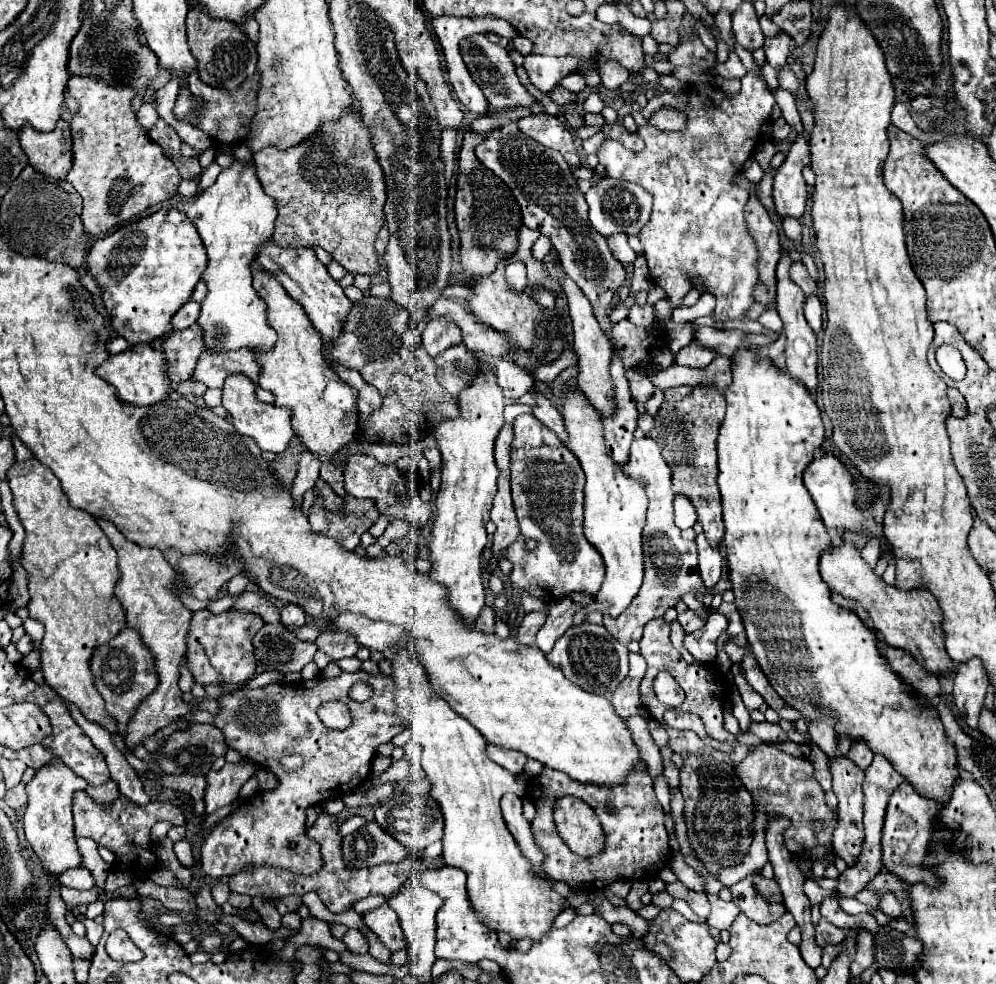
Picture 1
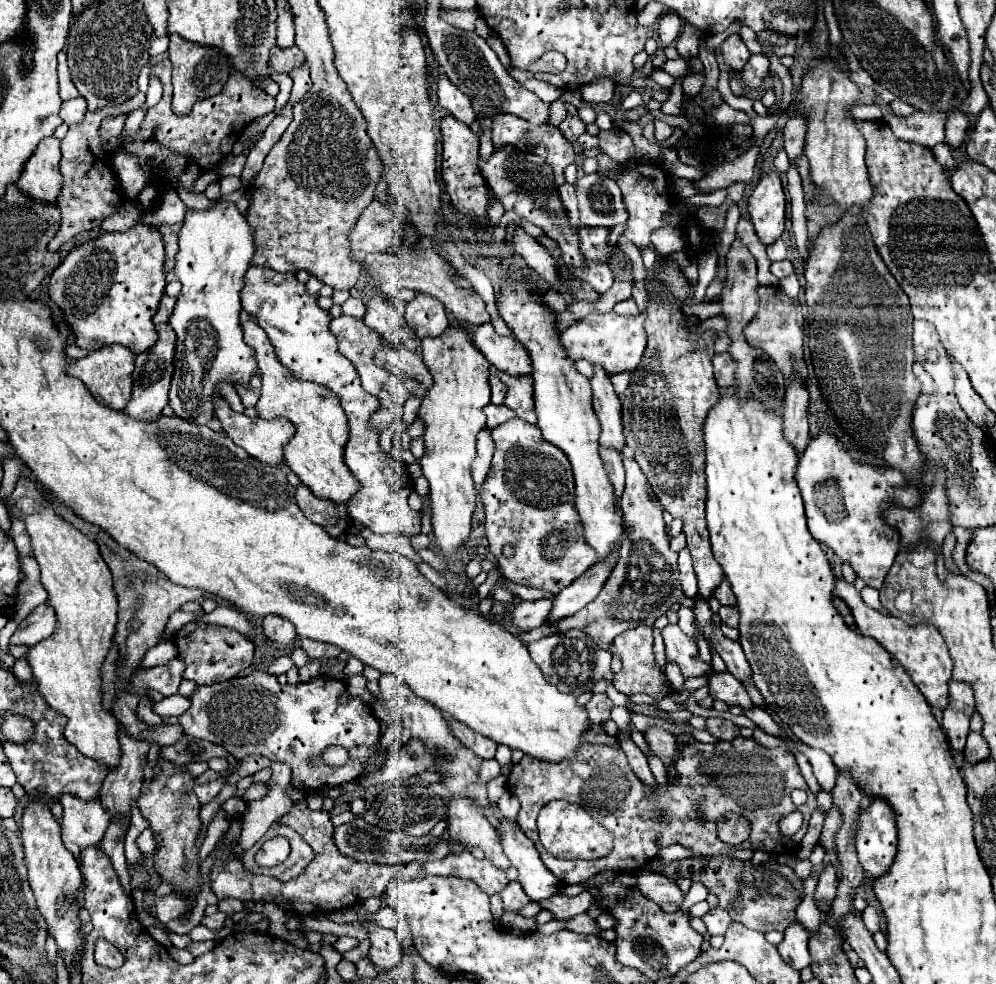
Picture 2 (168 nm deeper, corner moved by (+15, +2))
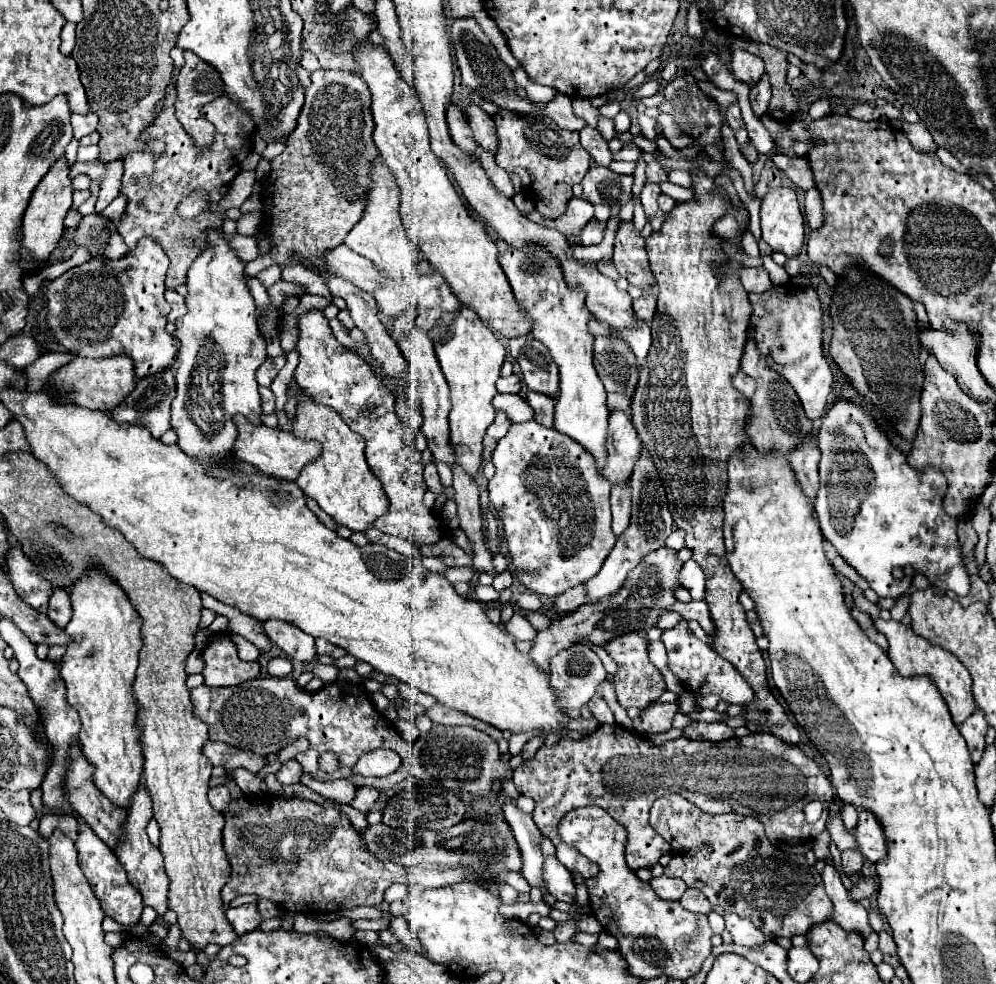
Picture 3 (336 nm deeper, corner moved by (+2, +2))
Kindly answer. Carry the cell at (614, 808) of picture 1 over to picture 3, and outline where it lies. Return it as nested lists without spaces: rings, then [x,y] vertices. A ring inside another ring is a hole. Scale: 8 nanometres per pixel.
[[[615,723],[615,727],[601,725],[581,741],[563,737],[555,747],[543,745],[531,759],[513,771],[517,791],[535,799],[533,819],[537,827],[553,841],[557,847],[557,859],[569,871],[579,871],[583,877],[595,875],[595,865],[585,859],[585,855],[563,843],[557,833],[557,825],[565,813],[587,805],[599,805],[611,817],[617,817],[617,823],[627,829],[625,859],[633,871],[653,867],[661,855],[671,851],[669,843],[649,825],[649,809],[653,801],[669,793],[691,799],[691,803],[703,807],[703,811],[711,815],[729,811],[753,815],[767,825],[767,837],[771,843],[781,839],[809,841],[825,829],[829,803],[833,801],[833,785],[819,765],[799,747],[787,747],[781,739],[771,737],[769,733],[719,743],[679,737],[665,745],[651,745],[637,731],[617,725],[619,723]],[[809,801],[823,803],[823,815],[817,825],[805,821],[803,807]]]

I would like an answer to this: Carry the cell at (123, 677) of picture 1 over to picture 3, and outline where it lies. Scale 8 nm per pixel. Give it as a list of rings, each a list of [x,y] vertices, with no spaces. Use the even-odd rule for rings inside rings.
[[[193,651],[189,657],[187,657],[187,675],[193,675],[193,673],[201,673],[205,669],[205,663],[201,659],[201,653],[199,651]]]

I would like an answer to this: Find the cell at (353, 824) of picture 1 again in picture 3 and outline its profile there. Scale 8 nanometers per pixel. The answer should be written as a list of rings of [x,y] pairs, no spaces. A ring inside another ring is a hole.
[[[360,787],[351,801],[351,807],[357,811],[363,811],[363,813],[369,813],[369,809],[377,801],[377,797],[379,797],[379,791],[375,787]]]

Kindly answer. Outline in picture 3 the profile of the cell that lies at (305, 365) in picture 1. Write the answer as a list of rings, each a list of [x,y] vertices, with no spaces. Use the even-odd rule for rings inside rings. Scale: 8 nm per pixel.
[[[297,391],[297,417],[291,425],[297,439],[315,439],[323,447],[321,457],[313,461],[313,465],[307,465],[297,477],[295,483],[299,489],[307,497],[315,499],[317,505],[337,521],[337,525],[365,533],[375,523],[375,519],[385,515],[389,509],[385,491],[365,461],[365,439],[359,433],[353,433],[345,421],[333,413],[333,409],[313,405],[313,401],[301,401],[301,391]]]

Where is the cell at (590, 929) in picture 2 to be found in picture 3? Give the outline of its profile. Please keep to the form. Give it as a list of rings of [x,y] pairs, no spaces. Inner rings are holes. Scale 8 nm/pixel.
[[[575,921],[559,923],[559,925],[553,929],[553,935],[555,935],[557,943],[567,943],[575,933],[577,933],[577,923],[575,923]]]

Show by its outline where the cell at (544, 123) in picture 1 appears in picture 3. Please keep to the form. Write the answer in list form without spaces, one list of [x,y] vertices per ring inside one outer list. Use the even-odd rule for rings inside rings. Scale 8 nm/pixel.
[[[499,109],[491,117],[497,125],[499,137],[499,151],[495,155],[497,165],[509,173],[519,175],[525,189],[523,193],[535,201],[535,205],[545,205],[549,211],[553,211],[555,217],[563,215],[567,201],[573,197],[573,185],[581,183],[591,167],[591,157],[581,147],[579,135],[557,127],[547,127],[541,121],[527,121],[507,109]]]

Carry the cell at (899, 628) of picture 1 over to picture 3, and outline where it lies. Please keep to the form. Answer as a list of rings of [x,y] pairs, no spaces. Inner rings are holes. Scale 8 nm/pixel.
[[[875,619],[873,623],[887,637],[887,641],[889,641],[889,659],[893,661],[899,675],[903,675],[903,677],[915,677],[915,675],[929,677],[937,685],[941,697],[945,699],[945,703],[949,707],[949,713],[953,717],[953,723],[961,725],[963,721],[967,721],[967,717],[977,709],[977,705],[975,705],[973,693],[971,693],[969,671],[957,661],[957,657],[945,653],[945,649],[937,649],[937,645],[929,645],[929,641],[925,641],[923,637],[917,637],[913,633],[913,629],[909,629],[901,623],[881,621],[881,619]]]

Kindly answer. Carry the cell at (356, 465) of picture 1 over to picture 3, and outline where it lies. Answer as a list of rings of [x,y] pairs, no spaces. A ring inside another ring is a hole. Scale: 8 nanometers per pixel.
[[[311,311],[299,319],[299,365],[295,369],[295,381],[301,391],[319,405],[327,405],[341,415],[341,419],[365,439],[365,457],[381,481],[389,497],[389,513],[375,521],[381,533],[405,539],[413,545],[433,545],[441,539],[439,521],[433,511],[423,505],[427,491],[423,479],[421,453],[403,441],[403,425],[395,413],[395,395],[381,379],[375,377],[371,367],[345,349],[331,333],[329,321],[321,311]]]

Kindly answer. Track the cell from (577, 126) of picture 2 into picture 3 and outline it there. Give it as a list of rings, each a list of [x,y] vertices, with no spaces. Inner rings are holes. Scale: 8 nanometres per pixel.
[[[585,127],[579,135],[581,135],[581,145],[589,151],[593,161],[597,165],[609,167],[609,163],[613,161],[613,155],[611,155],[611,151],[607,147],[607,141],[601,137],[601,133],[595,127]]]

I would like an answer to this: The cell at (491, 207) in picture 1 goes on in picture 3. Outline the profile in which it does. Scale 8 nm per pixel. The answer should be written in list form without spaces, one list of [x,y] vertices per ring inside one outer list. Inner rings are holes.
[[[449,103],[447,105],[447,125],[449,125],[449,133],[451,133],[451,139],[453,143],[467,151],[467,153],[475,153],[477,149],[477,143],[473,141],[473,133],[469,129],[469,123],[467,123],[467,117],[463,115],[461,107]]]

